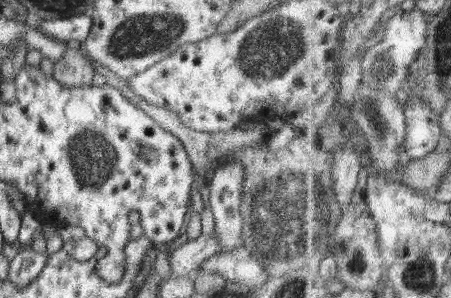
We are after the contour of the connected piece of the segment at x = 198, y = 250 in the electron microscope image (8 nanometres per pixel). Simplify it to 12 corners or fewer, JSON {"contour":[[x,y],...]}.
{"contour":[[215,232],[178,244],[172,275],[191,276],[219,251]]}

